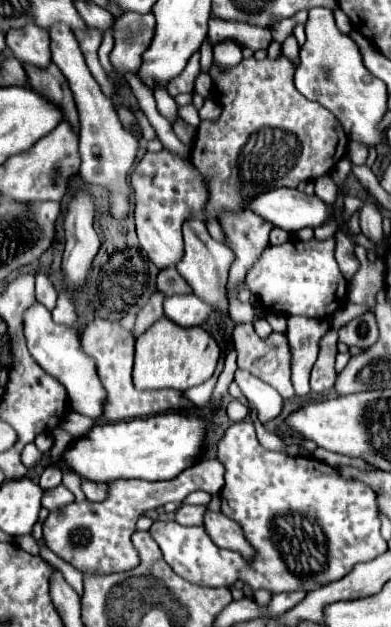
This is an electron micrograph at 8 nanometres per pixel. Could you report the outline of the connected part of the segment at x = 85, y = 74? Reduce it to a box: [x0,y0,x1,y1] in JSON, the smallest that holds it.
[49,23,137,219]

